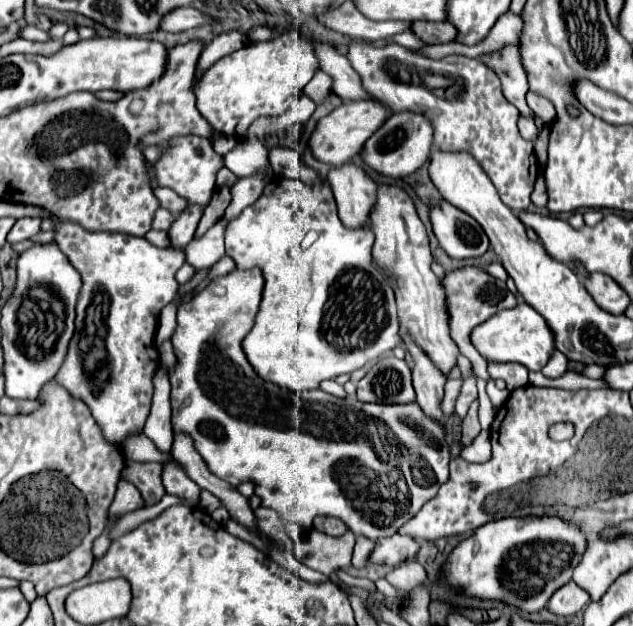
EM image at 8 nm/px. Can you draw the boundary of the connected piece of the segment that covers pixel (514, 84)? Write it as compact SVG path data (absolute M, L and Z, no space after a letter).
M503 50L501 54L489 54L489 58L481 58L487 66L493 70L501 70L501 82L503 82L503 94L505 98L515 104L521 112L521 116L529 116L535 120L537 130L543 130L543 120L537 118L533 110L529 110L525 94L529 90L525 68L519 62L519 50Z

